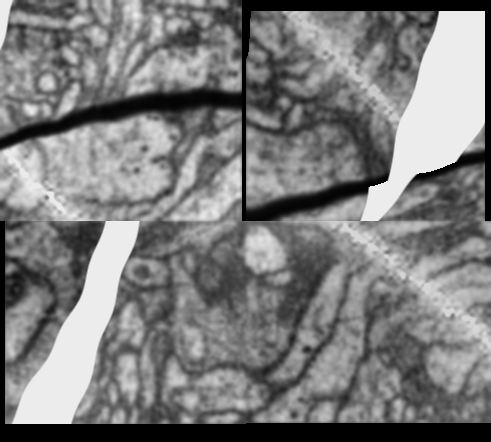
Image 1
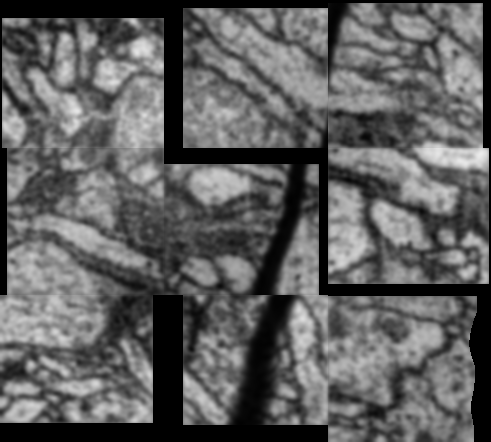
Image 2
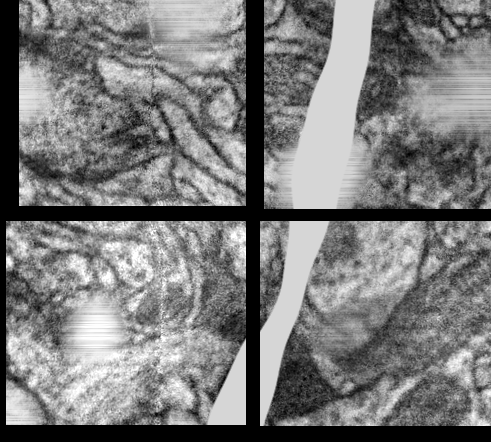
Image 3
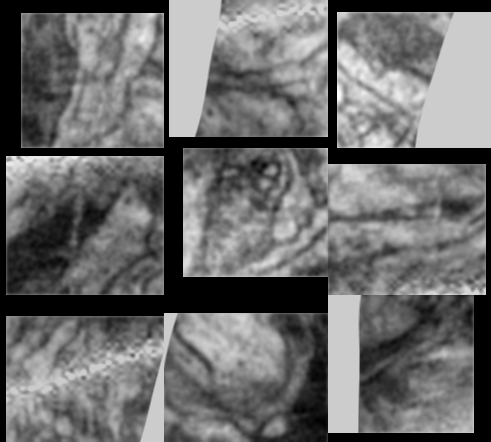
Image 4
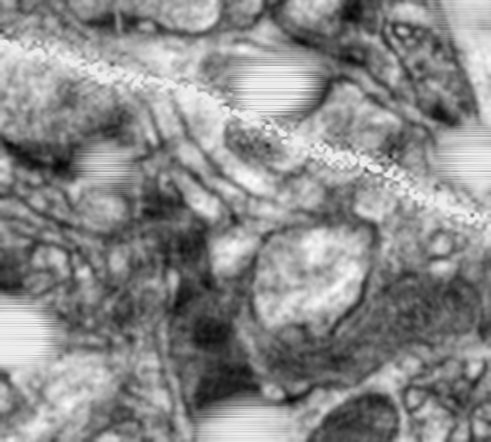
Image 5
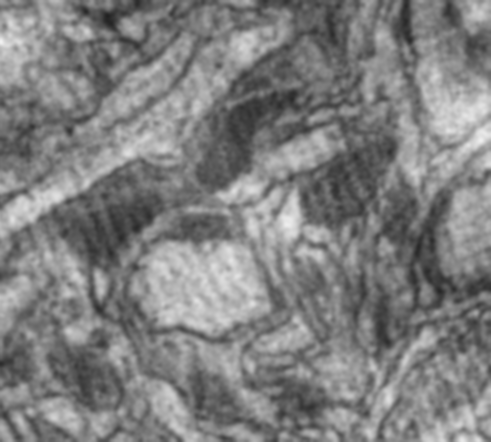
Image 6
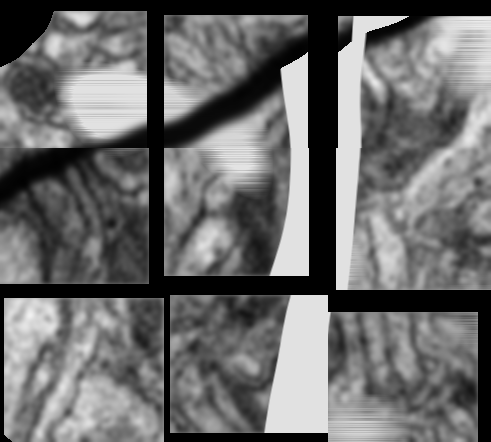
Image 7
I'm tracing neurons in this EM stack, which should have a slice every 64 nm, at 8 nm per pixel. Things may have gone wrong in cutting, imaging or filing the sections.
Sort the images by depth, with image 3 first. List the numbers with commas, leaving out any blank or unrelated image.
3, 5, 4, 6, 7, 1, 2

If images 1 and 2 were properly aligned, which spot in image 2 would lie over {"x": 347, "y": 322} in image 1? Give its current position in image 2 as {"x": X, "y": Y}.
{"x": 318, "y": 107}

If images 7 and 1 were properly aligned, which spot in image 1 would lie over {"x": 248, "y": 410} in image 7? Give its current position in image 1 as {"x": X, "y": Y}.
{"x": 162, "y": 376}

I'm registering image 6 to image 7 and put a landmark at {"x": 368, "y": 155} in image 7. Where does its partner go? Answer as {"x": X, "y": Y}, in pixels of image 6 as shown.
{"x": 146, "y": 198}

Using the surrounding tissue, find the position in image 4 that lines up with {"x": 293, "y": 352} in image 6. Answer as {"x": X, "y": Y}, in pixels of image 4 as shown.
{"x": 106, "y": 406}

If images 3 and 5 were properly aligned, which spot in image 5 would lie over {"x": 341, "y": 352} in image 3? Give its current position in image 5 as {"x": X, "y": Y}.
{"x": 276, "y": 360}

